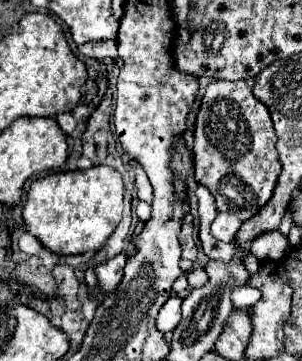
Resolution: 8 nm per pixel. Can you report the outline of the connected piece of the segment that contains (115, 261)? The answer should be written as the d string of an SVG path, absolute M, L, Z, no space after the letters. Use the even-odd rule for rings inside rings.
M119 253L113 259L109 259L109 261L105 261L105 263L101 263L101 265L95 267L95 273L97 273L99 287L101 287L101 293L103 295L109 295L121 283L125 261L127 261L125 253Z

